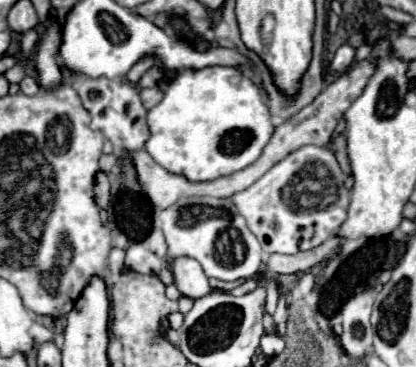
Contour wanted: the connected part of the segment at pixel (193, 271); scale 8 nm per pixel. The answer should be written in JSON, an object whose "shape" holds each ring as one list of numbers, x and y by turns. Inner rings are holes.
{"shape":[[176,257,172,263,172,273,174,273,174,285,186,297,198,299,212,291,200,263,192,257]]}

